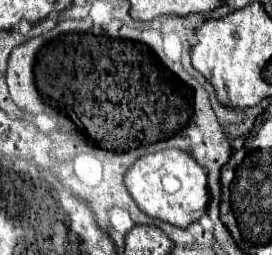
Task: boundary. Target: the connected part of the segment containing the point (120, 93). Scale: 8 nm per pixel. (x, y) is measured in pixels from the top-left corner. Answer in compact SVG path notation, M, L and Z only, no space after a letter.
M90 19L60 21L38 51L34 83L50 107L70 117L100 149L132 151L150 139L170 139L194 119L194 91L170 73L156 53L138 41L94 35Z

